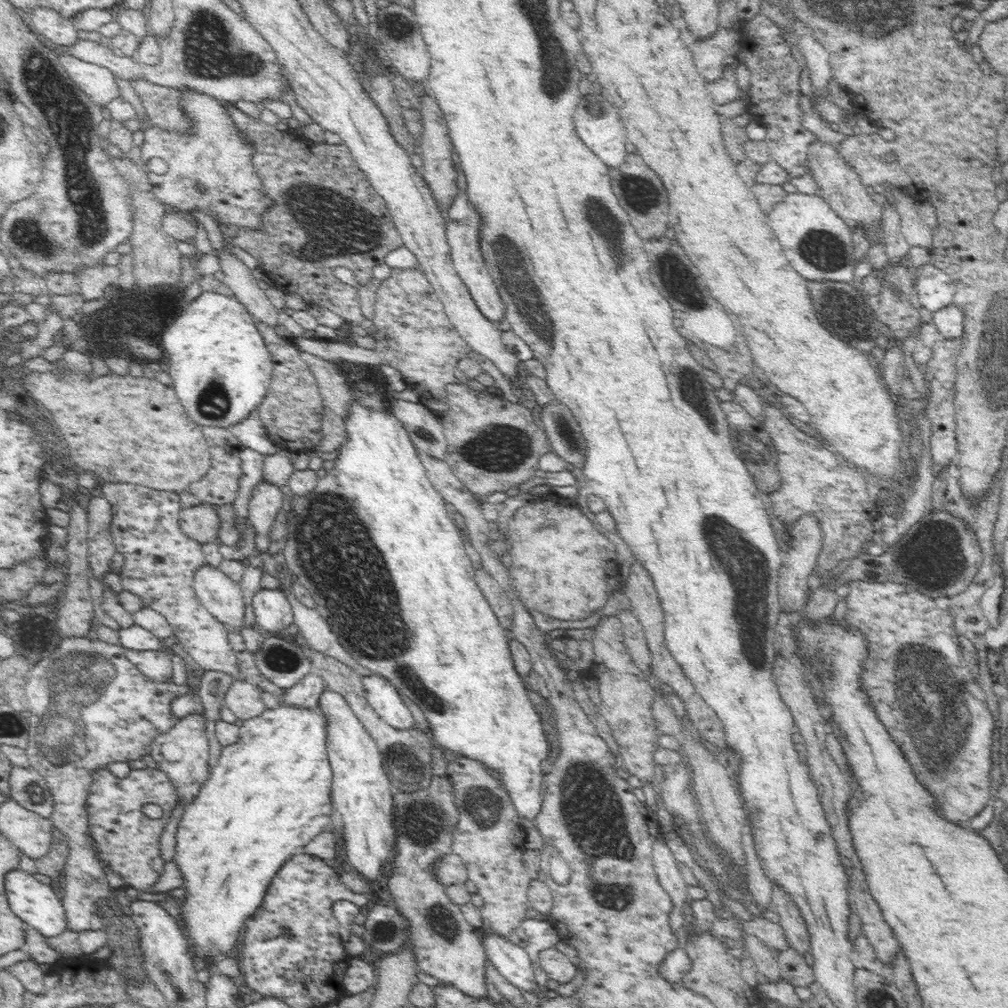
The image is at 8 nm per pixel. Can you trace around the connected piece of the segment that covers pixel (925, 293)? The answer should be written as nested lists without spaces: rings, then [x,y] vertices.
[[[927,263],[915,270],[914,293],[926,310],[937,311],[953,304],[955,286],[940,268]]]

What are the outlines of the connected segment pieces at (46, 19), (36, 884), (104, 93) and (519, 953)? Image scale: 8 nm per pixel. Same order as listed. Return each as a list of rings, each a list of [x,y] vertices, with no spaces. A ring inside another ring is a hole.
[[[36,7],[28,12],[26,18],[34,24],[31,29],[52,47],[72,47],[80,40],[72,18],[64,17],[53,9]]]
[[[10,870],[4,878],[6,898],[10,909],[29,927],[38,929],[44,937],[56,937],[62,934],[67,928],[66,913],[62,901],[56,897],[54,890],[48,884],[34,880],[34,876],[28,876],[20,870]]]
[[[62,54],[58,58],[62,71],[69,76],[69,82],[82,88],[96,105],[106,106],[120,97],[116,77],[111,70],[75,58],[71,54]]]
[[[481,928],[477,931],[487,960],[492,963],[494,969],[520,991],[540,995],[539,1000],[542,1002],[546,995],[544,992],[538,993],[539,987],[534,977],[532,962],[525,948],[512,944],[507,937],[498,933],[484,933],[481,932]]]

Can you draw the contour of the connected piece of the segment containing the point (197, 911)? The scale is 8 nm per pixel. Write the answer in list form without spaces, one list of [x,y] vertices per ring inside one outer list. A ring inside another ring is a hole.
[[[280,703],[277,708],[266,709],[261,715],[249,718],[243,721],[239,727],[239,740],[232,745],[222,748],[221,755],[218,757],[218,763],[211,768],[208,780],[200,786],[198,796],[184,808],[184,812],[178,822],[176,832],[175,855],[172,859],[178,869],[184,875],[184,888],[187,890],[187,896],[180,900],[181,916],[184,918],[184,924],[179,924],[182,933],[186,935],[187,940],[191,940],[189,944],[189,952],[191,954],[198,953],[200,958],[204,959],[209,969],[212,967],[212,961],[216,962],[226,955],[237,951],[237,939],[240,930],[245,926],[245,920],[254,914],[254,911],[262,904],[266,891],[273,881],[277,870],[291,857],[294,856],[296,848],[306,846],[308,842],[312,842],[312,838],[322,831],[327,830],[333,825],[330,822],[334,816],[332,801],[330,801],[330,792],[332,792],[332,768],[328,762],[328,752],[326,746],[328,739],[328,731],[326,731],[326,715],[320,707],[294,707]]]

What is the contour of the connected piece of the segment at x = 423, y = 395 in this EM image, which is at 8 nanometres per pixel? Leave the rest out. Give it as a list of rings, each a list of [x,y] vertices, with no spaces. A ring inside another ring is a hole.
[[[391,268],[389,278],[380,281],[380,286],[376,290],[372,320],[386,329],[386,356],[382,356],[384,354],[382,346],[376,350],[368,350],[368,348],[356,348],[356,345],[350,346],[342,340],[332,342],[316,337],[299,339],[291,336],[285,341],[294,344],[303,355],[316,355],[330,362],[340,359],[358,365],[389,365],[401,372],[409,387],[412,387],[414,382],[420,382],[422,374],[450,374],[448,378],[454,378],[454,380],[442,380],[440,382],[442,386],[432,388],[430,392],[428,388],[424,388],[424,382],[420,382],[420,386],[414,384],[420,402],[436,416],[443,417],[444,410],[448,410],[446,408],[447,385],[465,384],[470,380],[463,371],[459,370],[457,362],[471,356],[472,350],[447,320],[443,302],[439,300],[420,268],[418,271]],[[416,374],[418,374],[418,380],[412,378]]]

